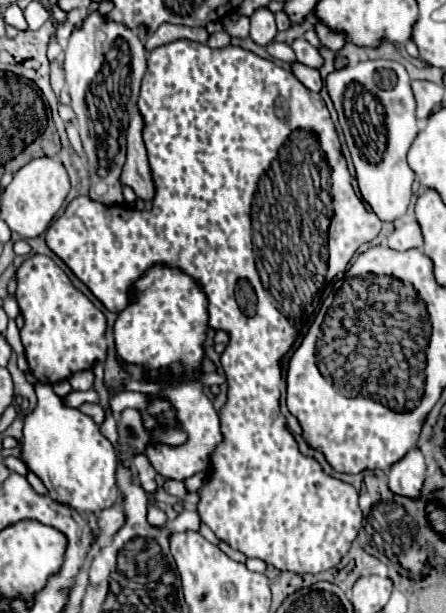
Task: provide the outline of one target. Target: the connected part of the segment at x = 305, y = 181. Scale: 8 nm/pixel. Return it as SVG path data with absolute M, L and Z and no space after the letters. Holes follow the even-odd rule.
M175 41L163 47L157 47L149 53L147 59L147 73L143 77L143 85L141 85L141 95L139 95L139 111L145 119L145 129L143 129L143 141L147 147L147 155L149 155L149 165L151 165L151 175L153 175L153 183L155 183L155 197L153 197L153 209L133 210L128 205L103 205L97 203L89 197L77 197L73 199L65 213L47 229L47 247L59 257L63 259L63 263L89 287L89 291L113 313L119 313L121 309L127 307L129 299L131 299L131 285L133 281L137 281L145 269L149 269L155 263L165 263L171 267L179 267L183 269L187 275L191 275L193 279L197 279L203 287L203 291L207 293L209 299L209 327L213 329L225 329L229 333L229 345L225 349L225 353L221 355L221 365L225 369L225 377L227 377L227 405L219 411L221 417L221 433L223 433L223 441L221 445L215 449L211 463L211 475L205 481L203 489L199 491L201 501L197 505L197 513L201 517L201 521L205 521L209 525L209 529L225 543L229 543L233 549L241 551L245 557L255 557L265 561L267 565L273 565L279 571L293 571L293 573L321 573L327 571L335 565L339 565L339 561L345 557L345 553L349 551L351 543L357 537L357 531L361 529L361 509L357 503L357 491L339 481L339 479L331 479L321 471L321 465L305 455L299 453L297 443L293 439L293 435L287 431L287 421L279 411L279 383L281 383L281 359L283 355L291 349L299 329L303 327L305 319L311 319L311 315L317 311L319 303L321 303L321 293L325 289L325 285L339 273L347 269L349 259L355 255L355 251L377 237L379 229L381 229L381 219L377 219L375 213L367 213L363 201L355 195L352 185L352 177L347 171L347 163L343 157L341 143L339 137L335 133L335 125L329 117L329 111L321 99L319 93L309 91L299 79L291 79L291 73L277 67L273 61L267 61L263 57L257 57L251 51L245 51L241 47L223 47L223 49L211 49L203 43L195 43L195 41ZM249 207L251 207L251 219L253 219L253 243L251 243L251 219L249 219Z

